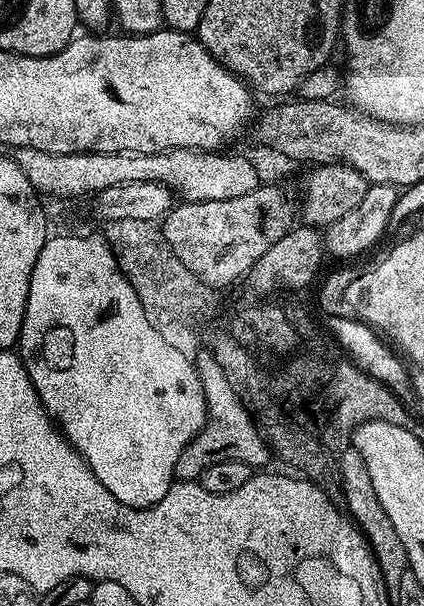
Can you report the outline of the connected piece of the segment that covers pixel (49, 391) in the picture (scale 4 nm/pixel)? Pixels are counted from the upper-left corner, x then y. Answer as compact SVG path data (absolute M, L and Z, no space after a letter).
M74 233L52 234L48 238L41 253L37 253L37 265L33 265L27 312L21 325L17 351L22 358L23 368L29 373L29 381L33 381L33 389L37 389L37 397L43 402L43 408L61 428L63 436L79 450L79 456L87 462L97 481L105 485L108 495L117 497L117 501L121 501L121 505L126 507L152 507L157 505L157 501L161 501L161 497L165 497L165 493L169 493L175 479L175 466L177 457L181 457L181 449L185 449L185 445L189 445L189 441L193 441L193 437L197 437L197 433L205 425L207 402L194 362L190 358L186 359L178 346L159 336L148 324L136 294L128 292L126 284L122 284L113 276L113 265L109 265L110 258L105 257L107 248L102 237L94 239L94 234L91 233L85 237Z

